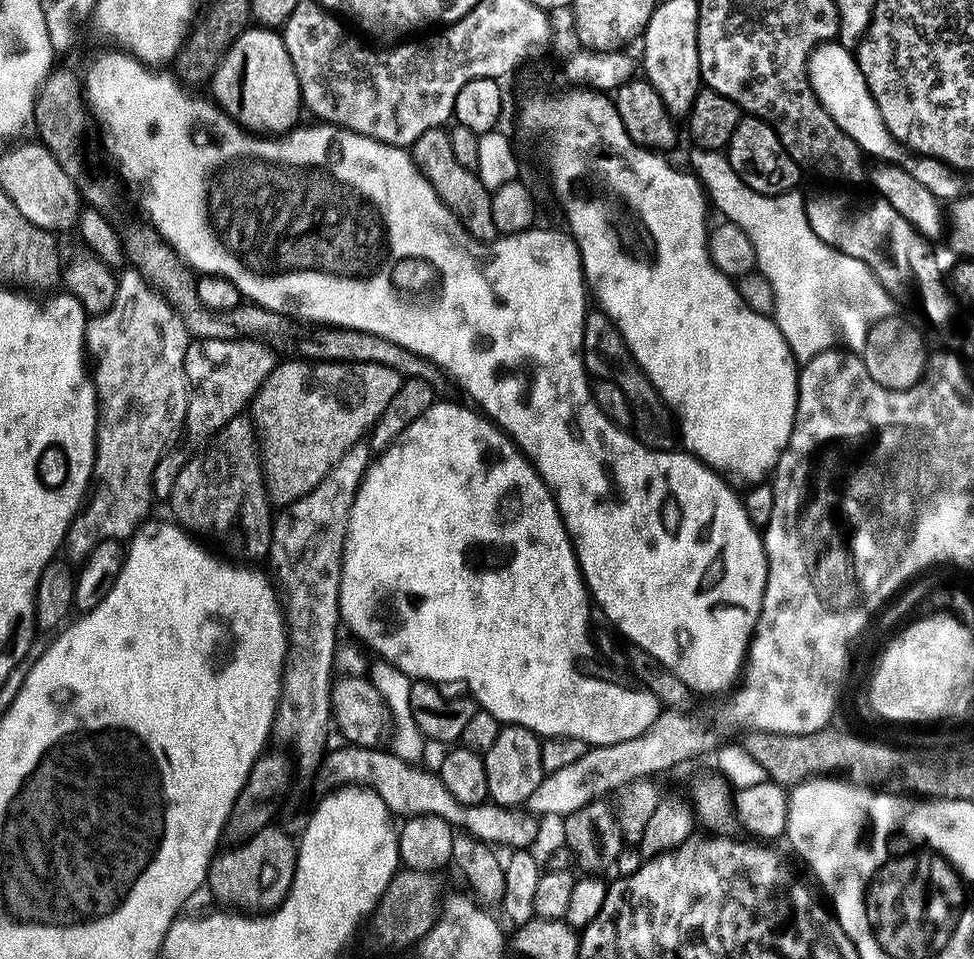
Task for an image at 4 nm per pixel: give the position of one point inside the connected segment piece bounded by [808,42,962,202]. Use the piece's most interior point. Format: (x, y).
(837, 80)

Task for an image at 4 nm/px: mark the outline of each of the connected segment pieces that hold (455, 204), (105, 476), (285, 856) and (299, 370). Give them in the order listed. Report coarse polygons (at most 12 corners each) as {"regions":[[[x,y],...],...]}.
{"regions":[[[428,126],[410,148],[420,172],[475,240],[497,239],[492,194]],[[135,270],[84,325],[98,415],[76,562],[127,541],[188,410],[188,327]],[[277,826],[217,851],[207,891],[270,910],[290,890],[298,844]],[[277,363],[250,405],[291,506],[371,433],[401,373]]]}

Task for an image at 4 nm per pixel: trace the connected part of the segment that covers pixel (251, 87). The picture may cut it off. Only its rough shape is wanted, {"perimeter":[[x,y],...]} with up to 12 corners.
{"perimeter":[[249,26],[211,95],[241,128],[283,134],[302,113],[279,31]]}

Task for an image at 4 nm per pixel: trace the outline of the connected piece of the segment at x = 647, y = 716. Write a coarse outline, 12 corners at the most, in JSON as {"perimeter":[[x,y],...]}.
{"perimeter":[[432,403],[368,465],[340,618],[413,680],[589,746],[590,593],[531,460]]}

